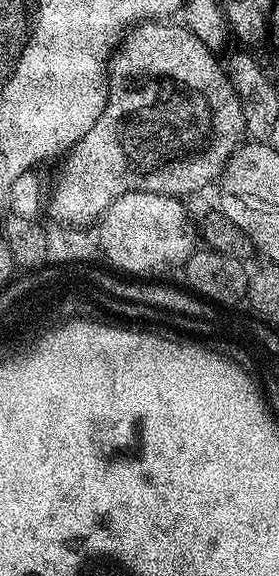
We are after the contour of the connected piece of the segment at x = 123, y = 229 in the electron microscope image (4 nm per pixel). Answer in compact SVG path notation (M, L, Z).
M156 193L146 196L129 196L111 209L103 227L103 243L107 253L119 262L120 274L163 273L167 265L182 266L197 245L196 230L191 230L187 209L177 197Z

